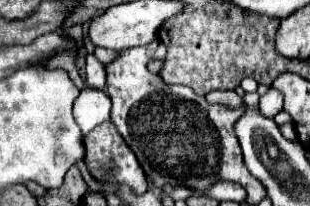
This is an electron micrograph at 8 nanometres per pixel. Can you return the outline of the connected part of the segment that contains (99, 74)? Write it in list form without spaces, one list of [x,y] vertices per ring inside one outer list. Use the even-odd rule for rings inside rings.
[[[93,54],[87,56],[87,68],[85,68],[85,86],[103,90],[105,88],[105,66],[99,62]]]

